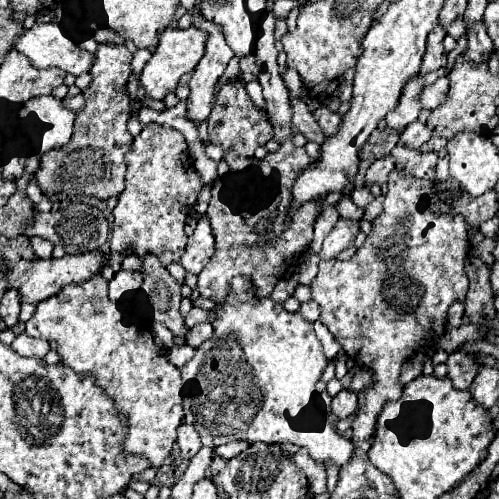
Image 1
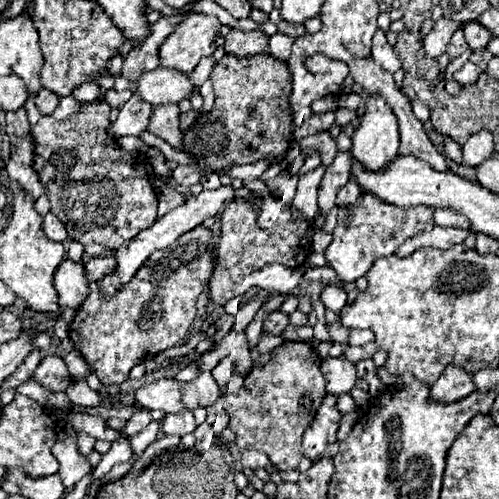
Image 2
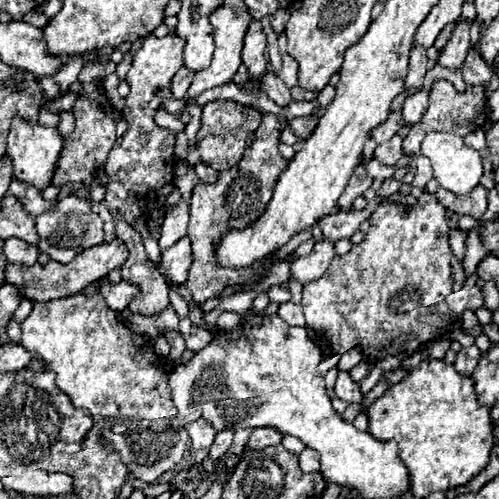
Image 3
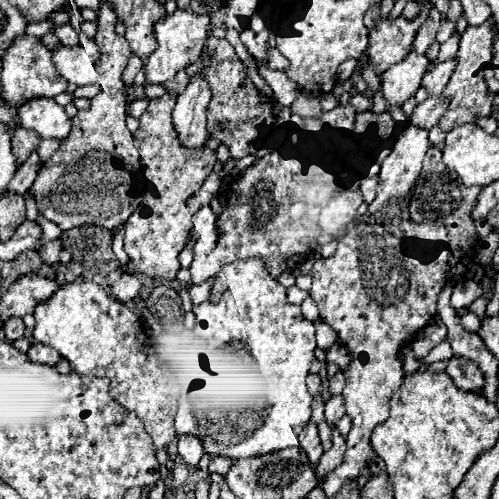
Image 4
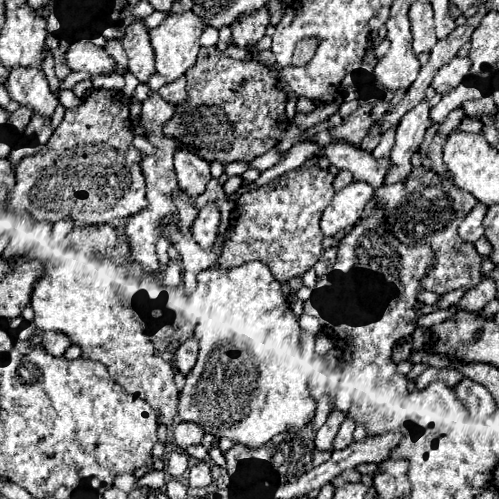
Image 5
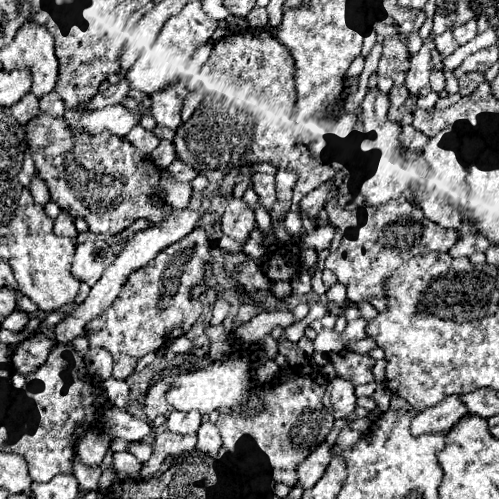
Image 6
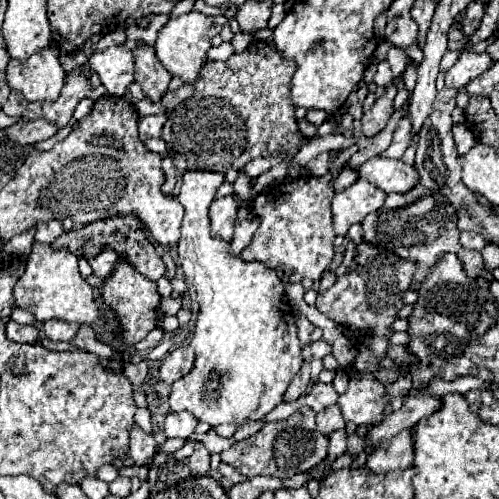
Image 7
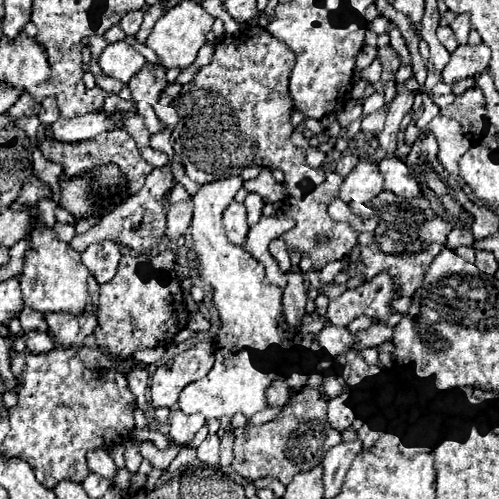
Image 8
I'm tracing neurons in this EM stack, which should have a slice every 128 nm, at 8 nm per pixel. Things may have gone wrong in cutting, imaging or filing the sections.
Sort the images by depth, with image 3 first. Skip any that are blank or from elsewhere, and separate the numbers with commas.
3, 1, 4, 5, 7, 8, 6, 2

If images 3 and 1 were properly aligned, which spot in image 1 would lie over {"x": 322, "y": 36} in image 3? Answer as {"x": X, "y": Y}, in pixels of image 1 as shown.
{"x": 333, "y": 31}

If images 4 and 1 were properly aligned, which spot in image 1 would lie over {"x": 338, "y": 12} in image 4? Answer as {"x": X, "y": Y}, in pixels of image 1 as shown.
{"x": 342, "y": 22}

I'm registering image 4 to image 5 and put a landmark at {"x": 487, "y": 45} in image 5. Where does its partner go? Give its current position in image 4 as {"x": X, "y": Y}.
{"x": 489, "y": 37}

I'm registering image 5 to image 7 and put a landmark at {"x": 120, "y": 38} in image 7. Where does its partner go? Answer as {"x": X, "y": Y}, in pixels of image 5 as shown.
{"x": 114, "y": 36}

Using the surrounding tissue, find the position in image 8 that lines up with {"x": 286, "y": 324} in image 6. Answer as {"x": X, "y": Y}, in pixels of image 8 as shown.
{"x": 288, "y": 324}

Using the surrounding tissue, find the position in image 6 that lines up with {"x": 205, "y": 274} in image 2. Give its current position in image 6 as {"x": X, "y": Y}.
{"x": 215, "y": 267}

